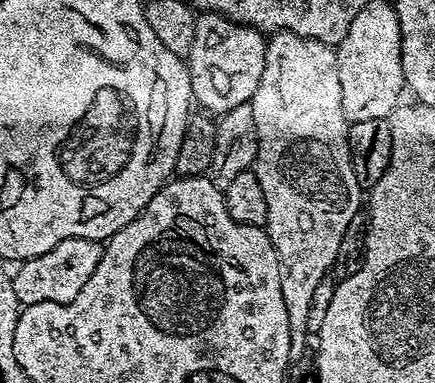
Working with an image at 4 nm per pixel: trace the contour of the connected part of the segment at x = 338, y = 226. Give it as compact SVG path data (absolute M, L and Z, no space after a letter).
M290 31L276 32L266 42L265 45L265 68L263 69L263 77L259 77L259 85L255 89L253 98L251 100L253 105L253 112L255 113L255 129L257 130L257 162L255 164L255 170L259 177L259 185L263 185L263 197L267 197L267 221L265 222L265 230L269 233L269 240L273 243L273 248L277 254L277 260L281 266L281 288L283 289L283 305L287 305L287 321L289 322L289 332L291 333L291 349L289 350L290 360L297 361L297 358L305 351L305 339L307 340L307 312L311 310L311 296L315 293L315 285L319 285L319 281L323 281L330 274L329 270L334 269L337 262L337 254L339 253L339 243L343 241L343 235L347 232L351 219L357 211L362 210L363 207L363 188L355 181L355 173L353 172L353 166L351 165L351 157L349 156L349 129L350 123L343 117L343 93L339 89L339 69L337 68L337 53L336 50L328 43L320 43L314 39L308 39L307 37L299 37L295 33Z

